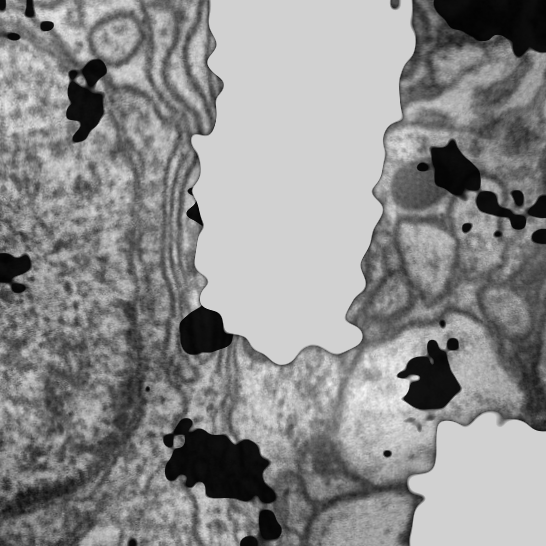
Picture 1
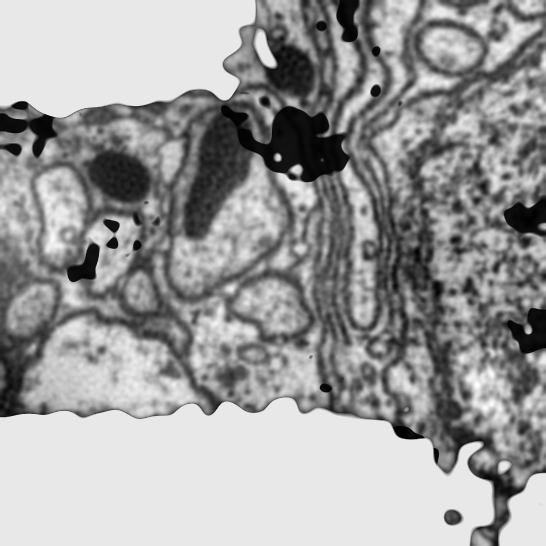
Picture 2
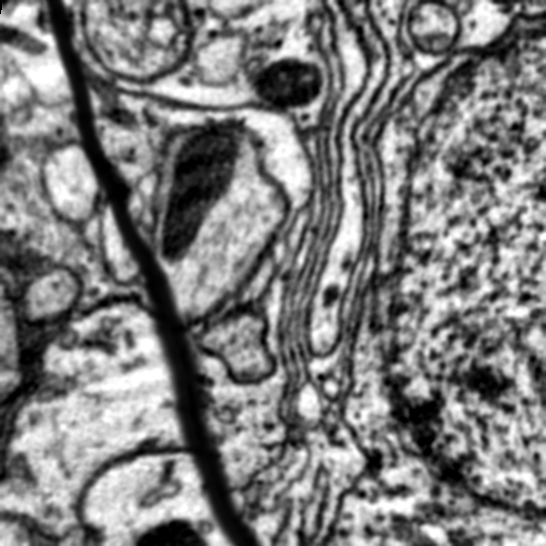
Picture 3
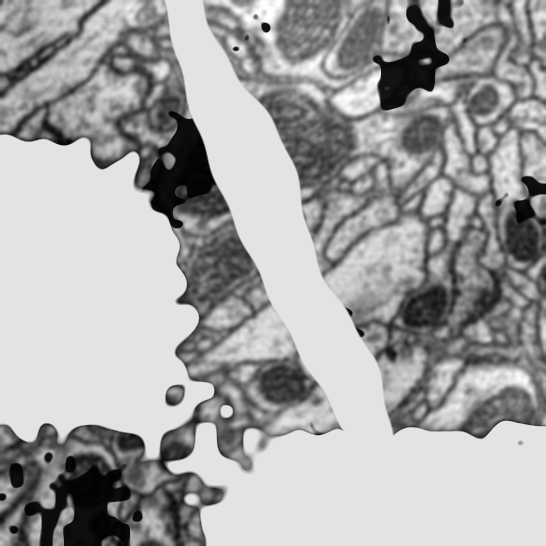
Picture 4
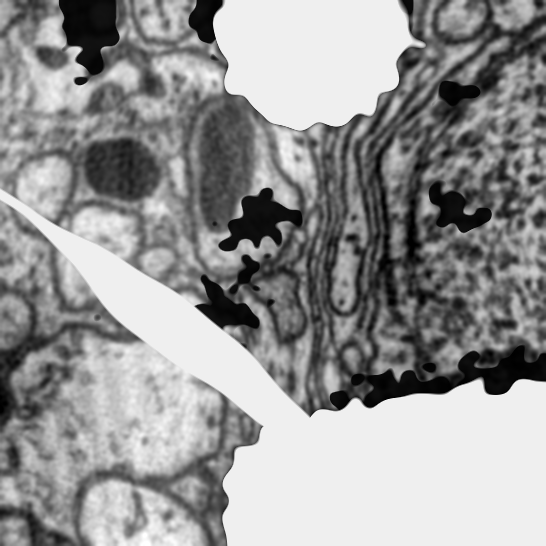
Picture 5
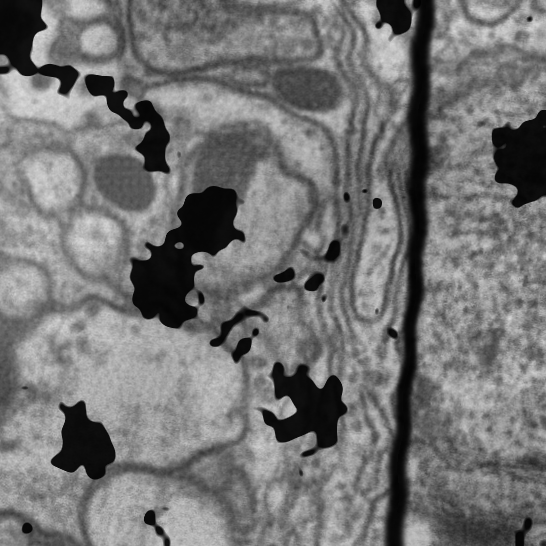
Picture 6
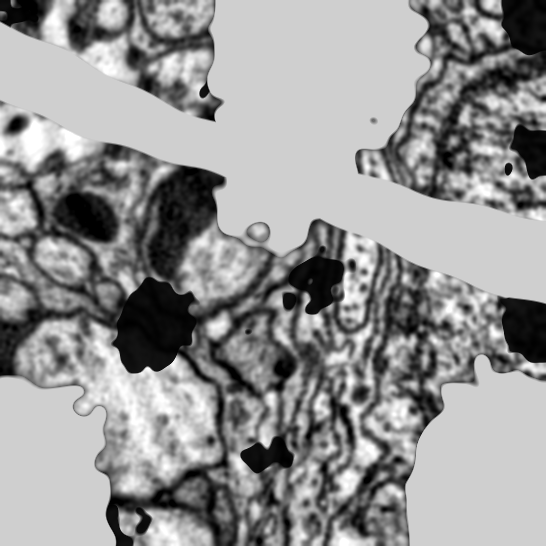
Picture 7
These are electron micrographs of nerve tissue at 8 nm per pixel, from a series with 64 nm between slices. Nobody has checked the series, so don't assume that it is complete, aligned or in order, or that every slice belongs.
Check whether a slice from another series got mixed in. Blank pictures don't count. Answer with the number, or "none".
4

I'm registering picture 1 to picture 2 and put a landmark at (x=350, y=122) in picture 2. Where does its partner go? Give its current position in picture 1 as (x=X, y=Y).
(x=195, y=117)

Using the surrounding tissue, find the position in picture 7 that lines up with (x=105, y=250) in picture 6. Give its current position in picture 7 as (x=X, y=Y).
(x=81, y=271)

